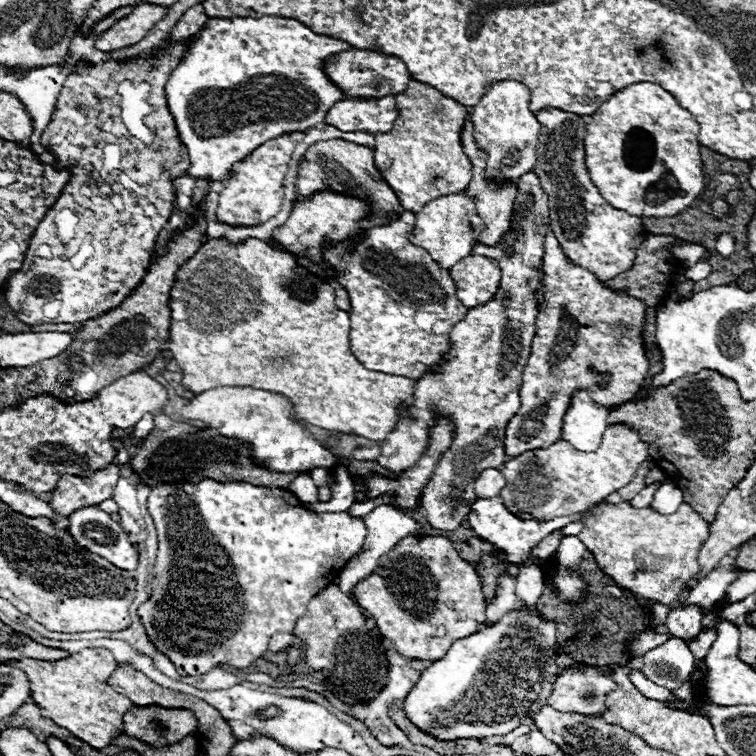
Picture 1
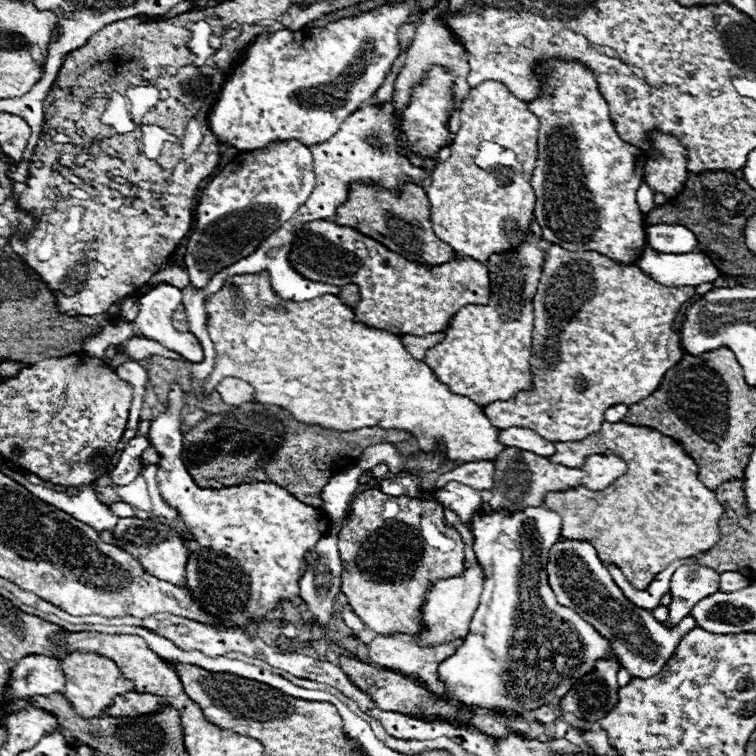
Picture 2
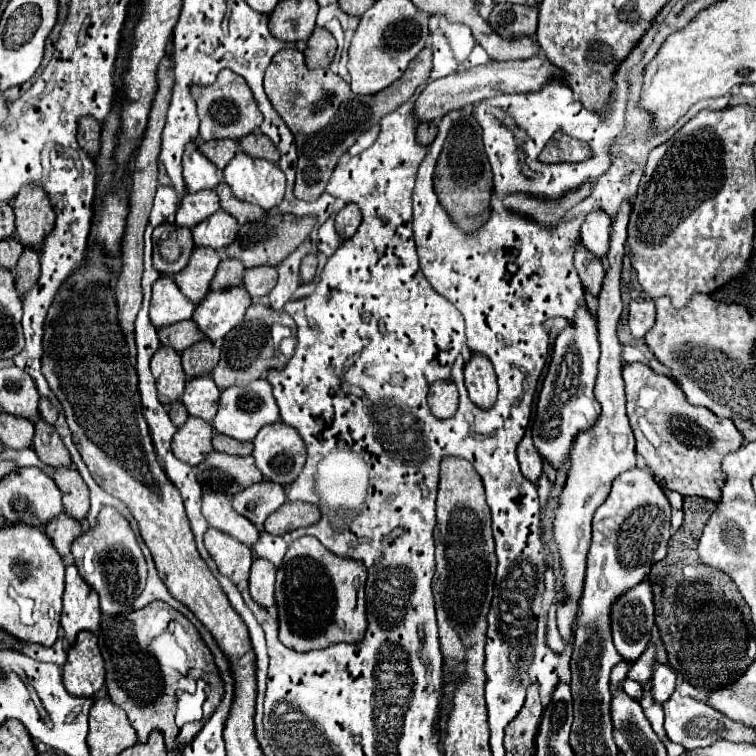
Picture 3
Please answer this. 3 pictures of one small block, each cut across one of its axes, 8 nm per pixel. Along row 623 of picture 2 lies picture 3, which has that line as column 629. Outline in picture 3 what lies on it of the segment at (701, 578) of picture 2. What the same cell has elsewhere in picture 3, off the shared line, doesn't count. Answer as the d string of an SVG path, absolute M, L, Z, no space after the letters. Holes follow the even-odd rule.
M648 646L646 652L638 658L638 662L634 662L628 670L628 676L626 678L632 678L636 682L640 682L642 686L646 686L646 682L650 680L650 674L652 674L652 664L656 662L656 656L654 656L654 646Z

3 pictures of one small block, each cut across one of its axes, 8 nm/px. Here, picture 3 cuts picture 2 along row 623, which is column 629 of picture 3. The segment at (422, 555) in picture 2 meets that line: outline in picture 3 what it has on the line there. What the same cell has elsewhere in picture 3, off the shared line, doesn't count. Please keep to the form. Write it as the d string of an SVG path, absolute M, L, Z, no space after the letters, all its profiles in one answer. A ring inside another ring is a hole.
M632 362L624 364L622 376L628 388L628 418L636 436L636 450L644 456L650 472L664 482L668 490L676 490L682 496L702 496L718 502L724 486L724 472L720 468L722 458L728 452L738 450L742 434L734 422L712 414L704 406L692 406L674 378L656 374L650 366ZM650 388L654 398L642 398L642 392Z

